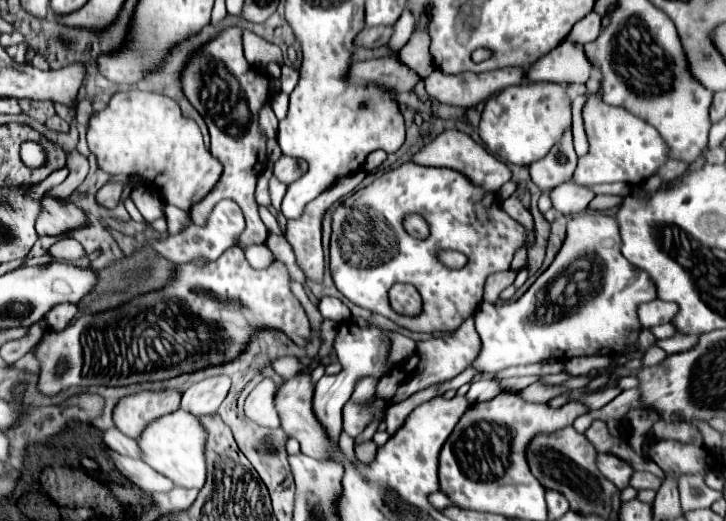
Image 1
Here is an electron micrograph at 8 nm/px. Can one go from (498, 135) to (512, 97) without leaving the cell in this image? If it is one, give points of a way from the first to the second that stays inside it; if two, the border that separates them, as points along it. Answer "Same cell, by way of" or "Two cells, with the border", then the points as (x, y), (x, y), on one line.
Same cell, by way of (513, 119)

